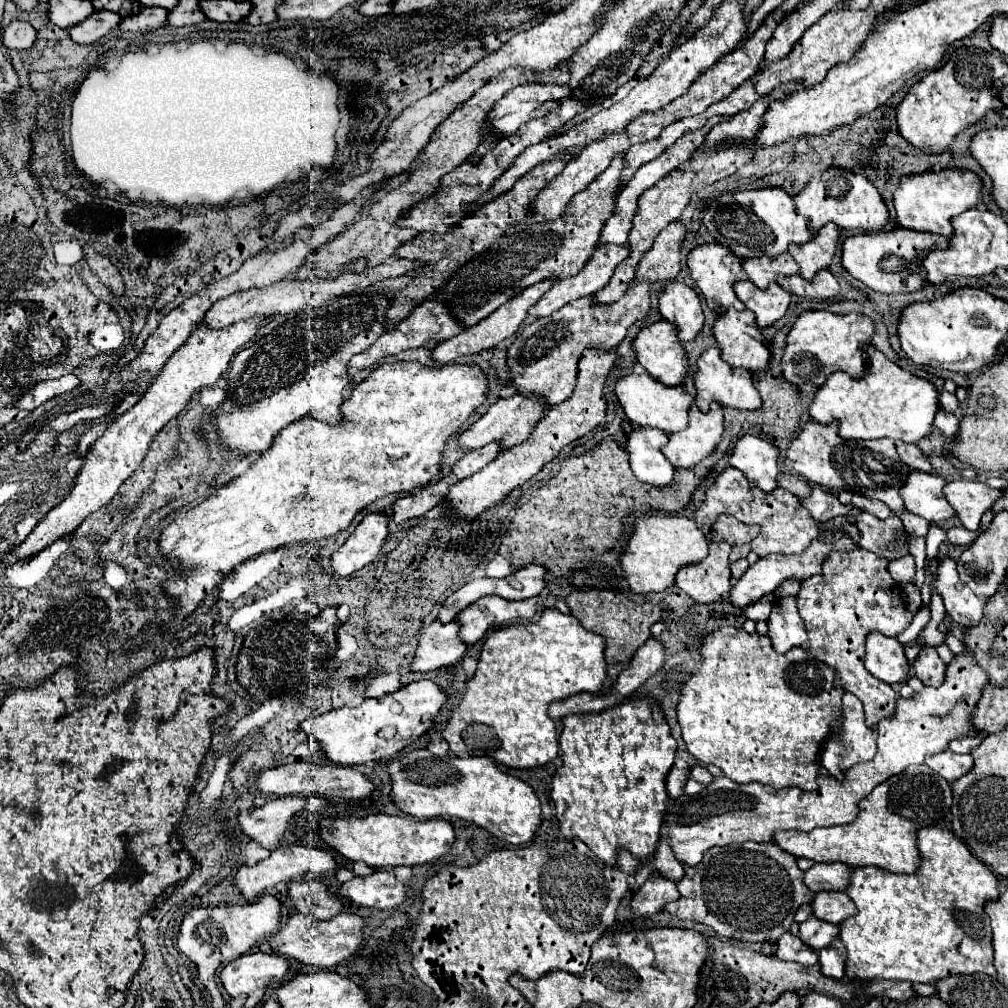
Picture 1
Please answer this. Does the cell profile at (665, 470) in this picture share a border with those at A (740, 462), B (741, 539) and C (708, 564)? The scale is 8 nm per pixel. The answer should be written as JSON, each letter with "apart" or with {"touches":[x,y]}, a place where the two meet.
{"A":"apart","B":"apart","C":"apart"}

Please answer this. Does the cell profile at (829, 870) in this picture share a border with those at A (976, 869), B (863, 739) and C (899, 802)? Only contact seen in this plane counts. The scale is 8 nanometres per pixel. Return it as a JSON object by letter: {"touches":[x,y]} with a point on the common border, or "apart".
{"A":{"touches":[849,879]},"B":"apart","C":{"touches":[836,862]}}

